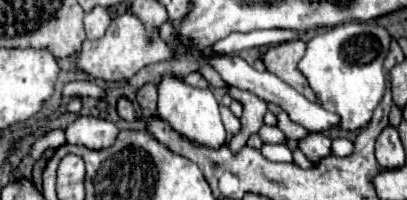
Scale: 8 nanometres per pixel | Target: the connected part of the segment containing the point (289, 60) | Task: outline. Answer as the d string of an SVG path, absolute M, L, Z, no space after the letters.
M292 40L292 42L272 46L262 56L262 60L264 60L268 72L276 74L280 80L284 80L292 88L296 88L308 100L316 102L318 98L314 96L308 80L302 76L302 72L298 72L298 60L302 60L304 52L306 52L306 44L302 40Z

